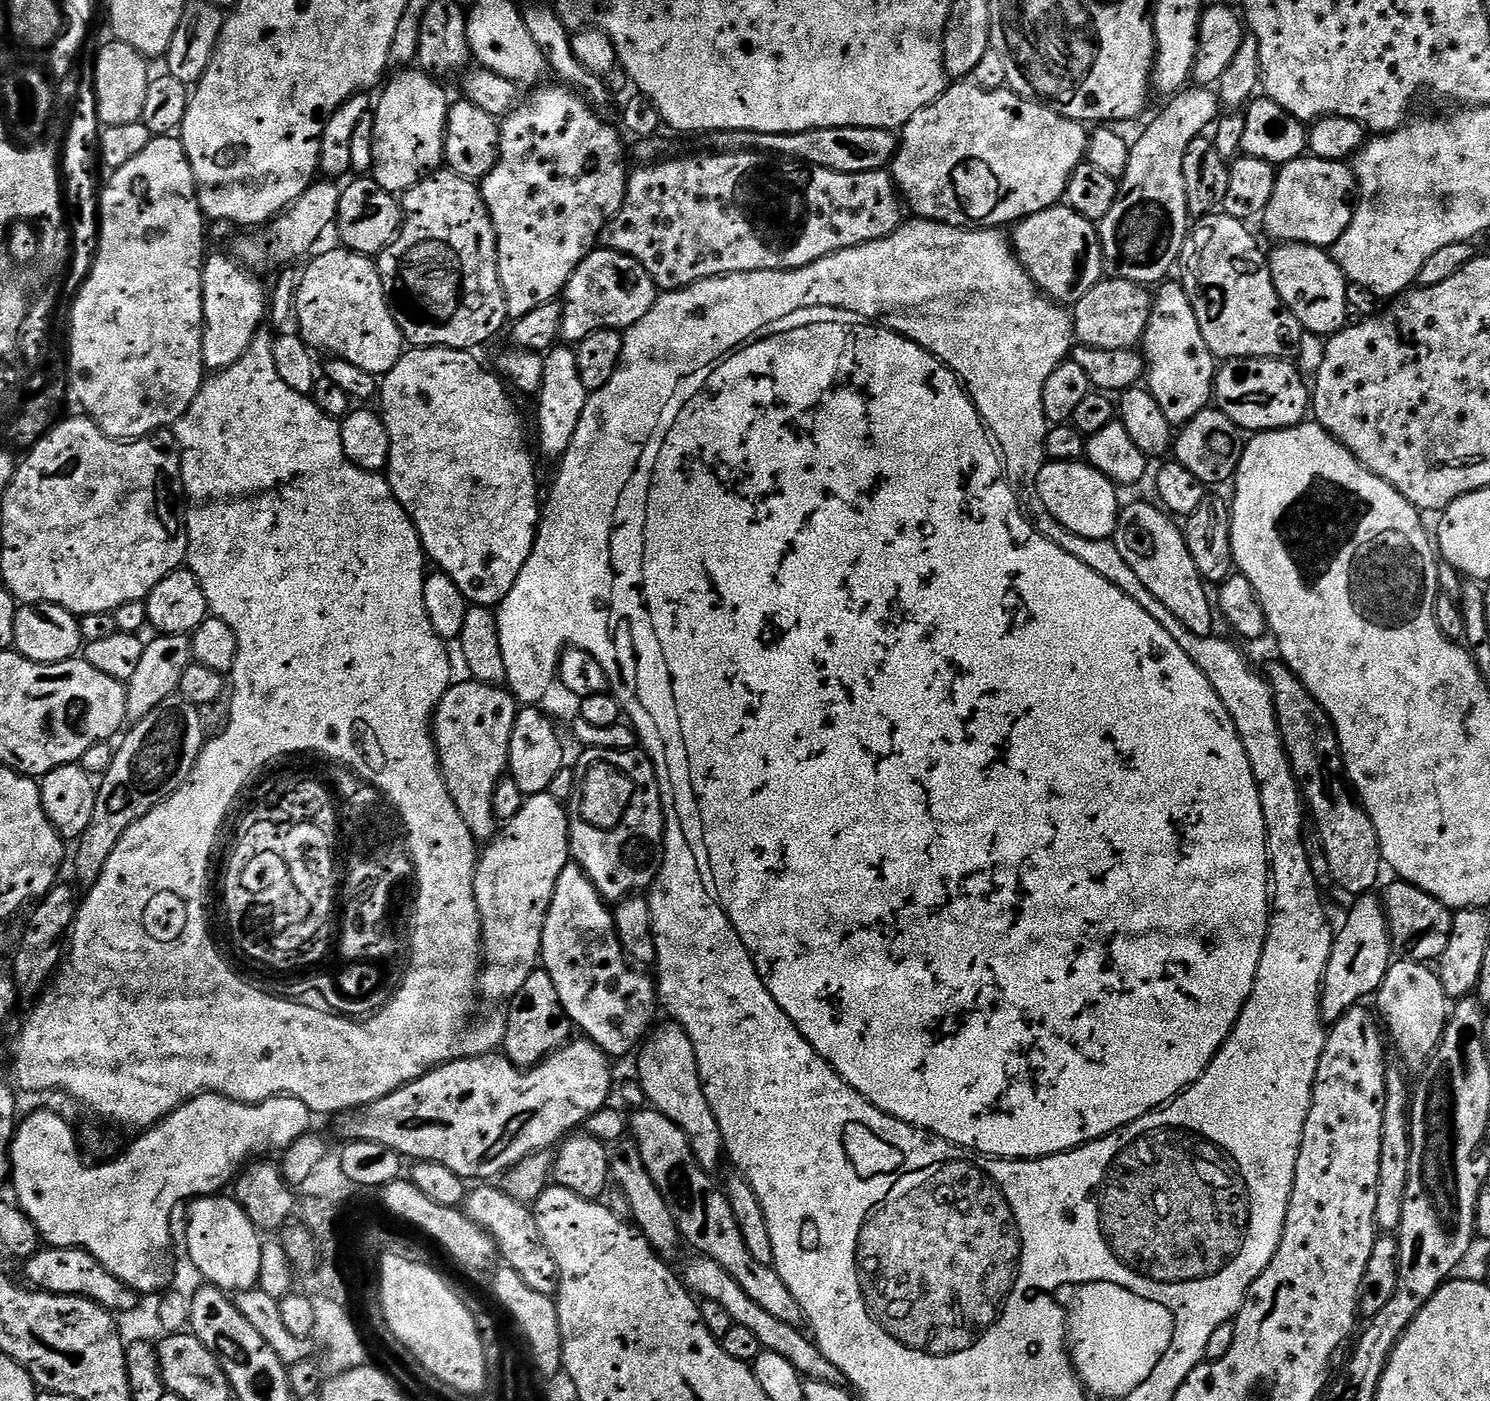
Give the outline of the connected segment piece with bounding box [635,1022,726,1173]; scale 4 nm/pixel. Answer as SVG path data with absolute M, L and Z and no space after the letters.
M657 1023L640 1045L635 1057L635 1075L638 1077L643 1099L663 1116L670 1118L670 1122L674 1122L674 1126L678 1126L682 1134L686 1134L686 1142L690 1142L690 1150L694 1150L694 1158L698 1158L698 1166L715 1173L720 1159L723 1161L726 1156L722 1130L718 1130L714 1110L710 1102L706 1102L698 1074L698 1056L694 1054L694 1046L686 1030L681 1024L667 1023Z

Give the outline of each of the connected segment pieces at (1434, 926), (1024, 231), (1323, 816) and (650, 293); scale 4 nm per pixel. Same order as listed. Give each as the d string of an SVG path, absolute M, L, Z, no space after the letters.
M1399 878L1393 881L1393 884L1382 892L1393 953L1405 960L1417 960L1419 964L1439 961L1440 955L1446 950L1446 942L1450 942L1453 909L1448 908L1438 898L1426 894L1426 890L1418 886L1407 884Z
M1067 206L1047 208L1038 214L1030 214L1011 229L1010 239L1012 250L1020 259L1020 265L1030 274L1036 287L1049 300L1054 300L1061 306L1076 305L1086 294L1090 294L1090 290L1099 284L1105 275L1106 261L1104 252L1100 248L1100 233L1097 225L1091 220L1082 218L1082 214Z
M1273 660L1268 669L1263 669L1262 675L1272 691L1284 748L1292 763L1292 772L1300 784L1311 823L1315 824L1318 834L1322 834L1322 846L1326 846L1332 884L1349 892L1352 898L1371 893L1382 869L1380 843L1374 822L1368 817L1344 769L1344 756L1340 752L1336 727L1314 694L1306 690L1298 674L1294 674L1294 670L1290 670L1290 666L1283 660Z
M603 246L597 247L576 267L572 277L568 279L568 285L564 287L562 293L564 309L562 310L560 335L565 341L579 342L598 330L635 328L636 323L646 318L646 314L655 306L657 295L656 283L650 278L650 274L646 274L646 270L642 270L640 263L632 256L614 252Z

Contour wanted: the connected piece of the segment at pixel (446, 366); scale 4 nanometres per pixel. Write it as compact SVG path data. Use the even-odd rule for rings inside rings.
M412 348L405 351L400 361L383 377L378 388L378 401L380 400L379 411L383 415L384 425L390 434L386 479L394 490L397 502L414 522L425 557L431 563L433 560L435 567L448 576L454 586L458 586L458 590L462 590L469 605L496 606L510 594L514 582L518 582L518 574L522 574L522 566L526 566L526 558L530 558L530 550L536 541L536 529L540 527L542 496L541 493L540 496L536 493L536 468L532 465L532 456L524 441L524 424L520 421L520 412L516 409L515 402L508 397L509 389L495 371L487 372L472 356L475 355L463 348Z

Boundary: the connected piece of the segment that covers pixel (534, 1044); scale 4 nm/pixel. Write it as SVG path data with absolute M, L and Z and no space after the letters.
M543 966L536 967L526 978L526 983L507 1001L508 1012L504 1016L503 1055L516 1068L532 1068L546 1059L551 1052L557 1052L567 1044L574 1032L574 1025L569 1020L554 981Z

